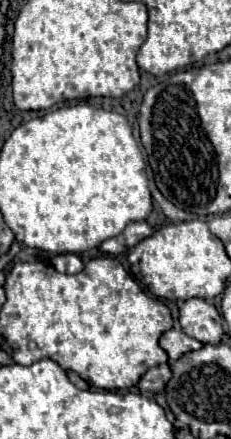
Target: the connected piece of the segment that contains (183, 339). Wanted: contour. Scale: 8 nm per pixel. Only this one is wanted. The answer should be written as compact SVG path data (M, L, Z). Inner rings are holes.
M175 328L167 330L167 332L161 336L159 344L161 344L161 348L169 354L171 360L177 360L179 356L183 356L183 354L187 354L187 352L193 352L193 350L199 350L199 348L203 346L199 340L189 338L183 330L175 330Z

